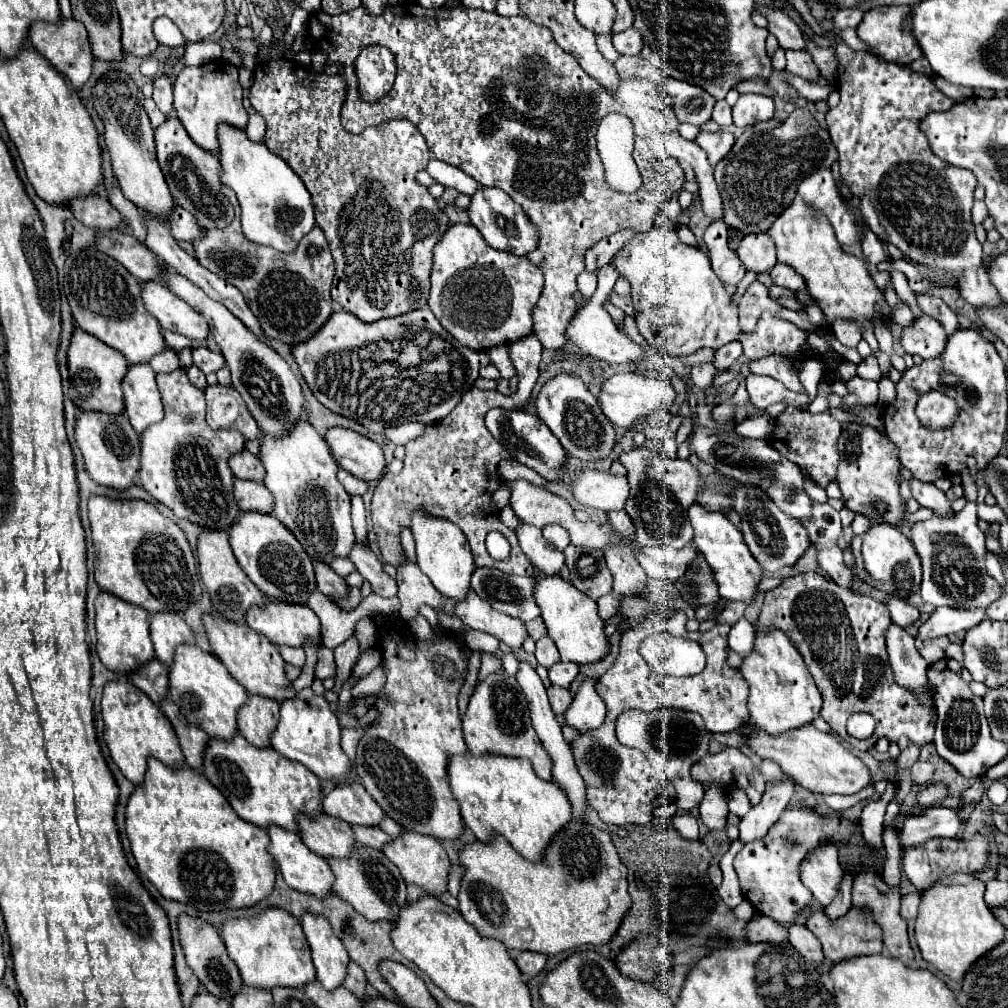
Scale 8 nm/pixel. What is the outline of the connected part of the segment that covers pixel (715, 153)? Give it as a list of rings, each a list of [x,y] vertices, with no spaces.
[[[722,129],[718,133],[706,133],[706,131],[702,131],[696,137],[696,143],[706,151],[708,161],[712,165],[716,165],[720,159],[724,159],[724,155],[732,149],[732,143],[734,141],[736,139],[734,139],[732,131],[728,131],[728,129]]]

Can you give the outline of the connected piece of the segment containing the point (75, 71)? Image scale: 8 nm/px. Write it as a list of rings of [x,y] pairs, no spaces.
[[[62,19],[62,23],[34,23],[30,29],[30,43],[36,47],[38,53],[42,53],[60,73],[64,73],[70,83],[76,89],[82,89],[84,83],[92,75],[92,49],[90,49],[90,39],[88,31],[84,29],[82,23],[74,19]]]

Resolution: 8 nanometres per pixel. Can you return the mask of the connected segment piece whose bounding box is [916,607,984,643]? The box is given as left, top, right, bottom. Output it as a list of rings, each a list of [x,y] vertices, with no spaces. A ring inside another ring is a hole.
[[[938,607],[930,619],[920,627],[918,643],[926,639],[934,639],[940,635],[950,633],[966,633],[970,627],[984,621],[984,609],[982,607],[970,607],[970,609],[952,609],[952,607]]]

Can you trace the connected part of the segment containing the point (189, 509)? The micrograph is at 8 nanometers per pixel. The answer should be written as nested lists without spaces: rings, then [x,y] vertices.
[[[176,369],[168,375],[156,375],[156,383],[160,387],[162,399],[164,399],[164,419],[156,425],[150,425],[142,433],[142,457],[140,457],[140,483],[142,487],[162,505],[166,505],[178,519],[188,519],[190,523],[196,523],[204,529],[228,529],[240,515],[240,507],[232,495],[232,481],[234,475],[228,467],[228,459],[236,453],[244,451],[244,437],[240,431],[228,431],[228,429],[210,429],[204,415],[206,415],[206,401],[204,391],[194,387],[188,381],[188,375],[184,369]]]

